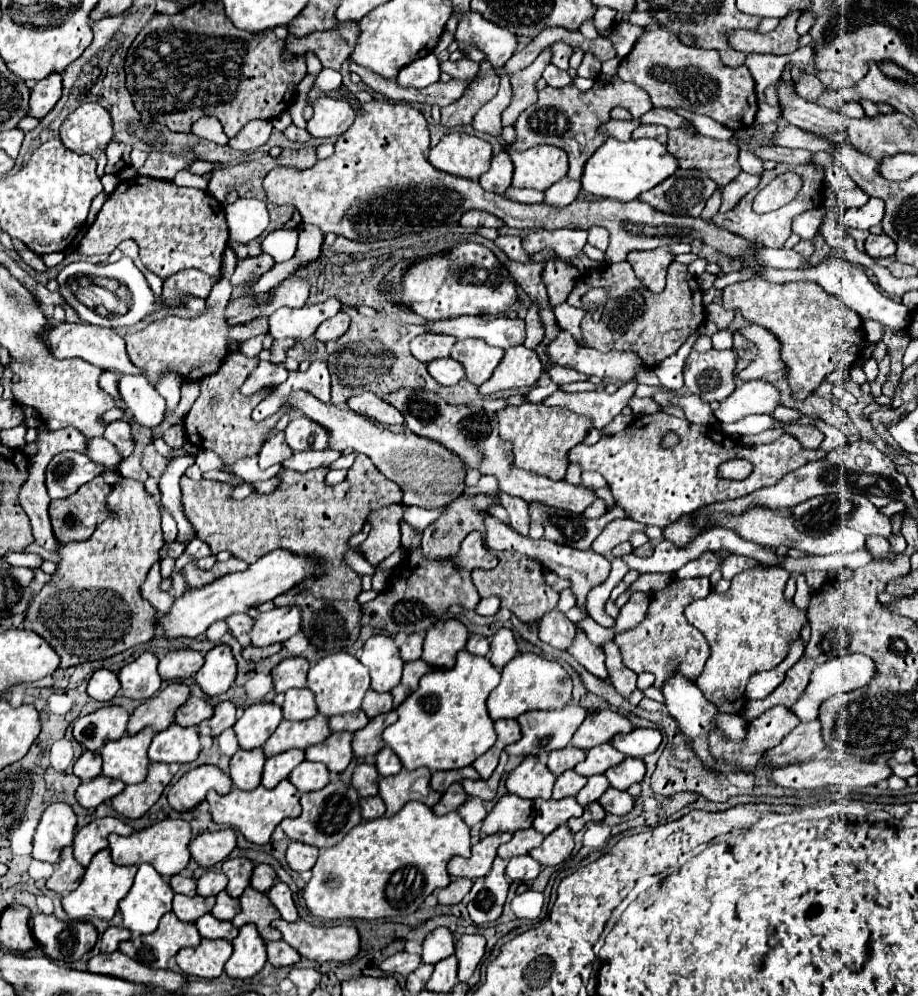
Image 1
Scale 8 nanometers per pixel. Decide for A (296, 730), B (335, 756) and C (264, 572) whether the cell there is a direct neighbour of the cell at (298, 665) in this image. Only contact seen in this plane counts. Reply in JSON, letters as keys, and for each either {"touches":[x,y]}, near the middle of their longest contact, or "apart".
{"A":"apart","B":"apart","C":"apart"}

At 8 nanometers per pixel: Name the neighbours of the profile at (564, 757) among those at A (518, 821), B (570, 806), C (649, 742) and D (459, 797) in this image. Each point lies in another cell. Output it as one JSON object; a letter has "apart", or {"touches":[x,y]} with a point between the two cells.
{"A":"apart","B":"apart","C":"apart","D":"apart"}

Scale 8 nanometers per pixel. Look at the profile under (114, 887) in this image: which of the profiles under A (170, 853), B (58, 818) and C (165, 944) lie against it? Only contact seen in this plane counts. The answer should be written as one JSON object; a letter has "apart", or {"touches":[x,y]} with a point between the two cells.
{"A":{"touches":[116,863]},"B":"apart","C":"apart"}

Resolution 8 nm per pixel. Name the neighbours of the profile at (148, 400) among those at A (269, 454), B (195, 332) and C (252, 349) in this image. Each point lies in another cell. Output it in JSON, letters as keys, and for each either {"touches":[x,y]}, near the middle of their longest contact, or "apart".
{"A":"apart","B":{"touches":[148,379]},"C":"apart"}

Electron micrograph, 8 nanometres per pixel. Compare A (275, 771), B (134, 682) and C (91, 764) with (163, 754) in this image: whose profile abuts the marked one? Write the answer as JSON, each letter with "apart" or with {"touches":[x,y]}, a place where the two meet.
{"A":"apart","B":"apart","C":"apart"}

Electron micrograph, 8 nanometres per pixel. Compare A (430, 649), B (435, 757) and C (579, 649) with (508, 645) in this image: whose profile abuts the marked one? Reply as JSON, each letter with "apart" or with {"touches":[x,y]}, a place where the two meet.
{"A":"apart","B":{"touches":[492,663]},"C":"apart"}

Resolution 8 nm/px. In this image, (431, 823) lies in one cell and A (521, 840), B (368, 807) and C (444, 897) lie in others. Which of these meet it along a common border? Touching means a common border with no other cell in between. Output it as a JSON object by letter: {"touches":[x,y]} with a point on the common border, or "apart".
{"A":"apart","B":{"touches":[373,818]},"C":{"touches":[443,887]}}

